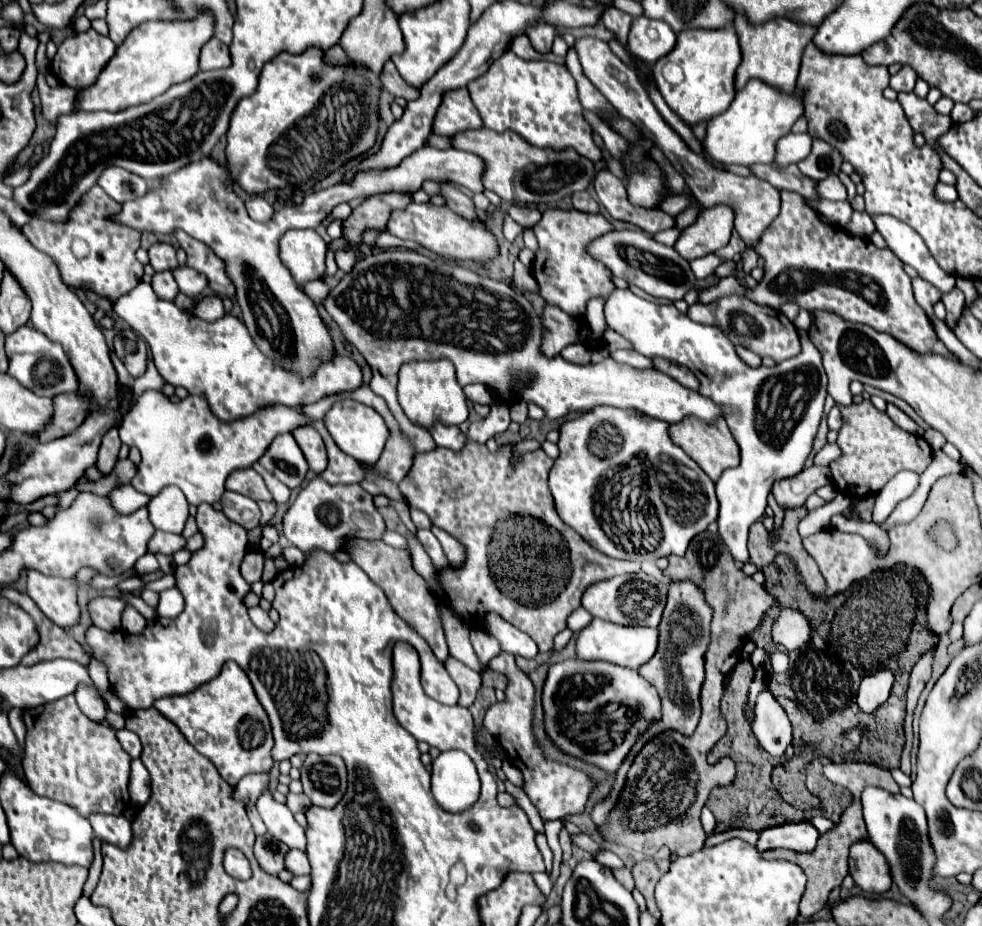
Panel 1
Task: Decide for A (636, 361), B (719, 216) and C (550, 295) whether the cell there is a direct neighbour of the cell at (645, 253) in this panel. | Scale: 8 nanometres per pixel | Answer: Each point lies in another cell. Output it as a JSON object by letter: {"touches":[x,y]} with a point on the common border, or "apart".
{"A":"apart","B":{"touches":[680,255]},"C":{"touches":[595,257]}}

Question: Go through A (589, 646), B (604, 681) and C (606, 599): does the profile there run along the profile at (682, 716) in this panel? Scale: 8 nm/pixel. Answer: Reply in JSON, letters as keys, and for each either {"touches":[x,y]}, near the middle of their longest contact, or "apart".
{"A":{"touches":[654,652]},"B":{"touches":[656,693]},"C":{"touches":[664,606]}}

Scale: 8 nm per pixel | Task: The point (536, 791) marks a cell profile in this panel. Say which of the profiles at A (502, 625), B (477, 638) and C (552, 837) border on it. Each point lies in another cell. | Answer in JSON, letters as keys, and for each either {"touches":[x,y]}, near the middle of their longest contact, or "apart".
{"A":{"touches":[508,652]},"B":{"touches":[492,658]},"C":{"touches":[553,819]}}

